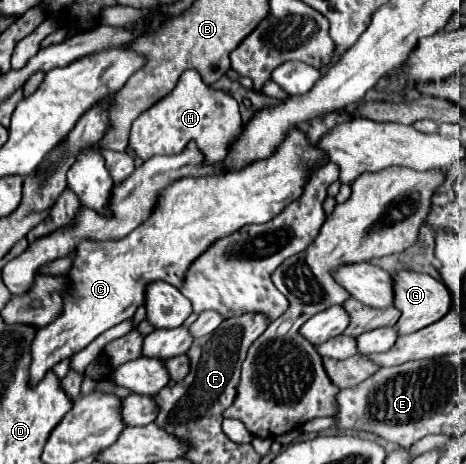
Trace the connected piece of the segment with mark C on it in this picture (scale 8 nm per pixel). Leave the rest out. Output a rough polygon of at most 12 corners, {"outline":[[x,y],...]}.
{"outline":[[300,130],[262,162],[182,178],[128,236],[84,240],[30,384],[180,288],[214,240],[262,224],[326,162]]}

